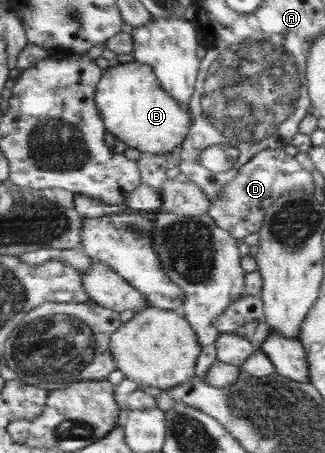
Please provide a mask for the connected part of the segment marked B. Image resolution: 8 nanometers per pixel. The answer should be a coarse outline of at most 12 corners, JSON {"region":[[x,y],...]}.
{"region":[[113,62],[97,101],[142,154],[171,154],[192,114],[154,66]]}

